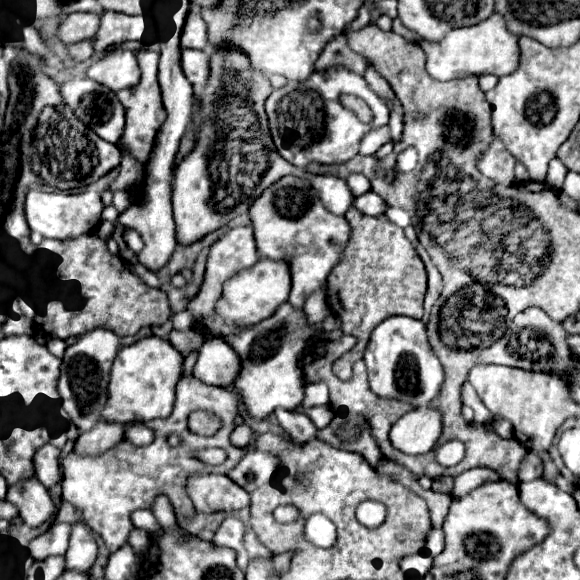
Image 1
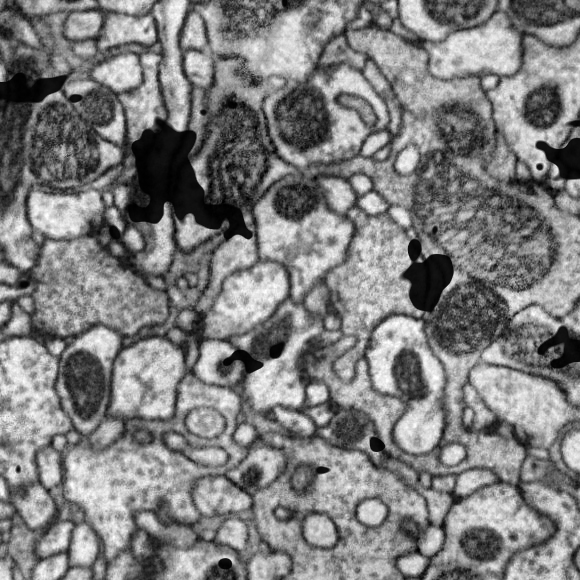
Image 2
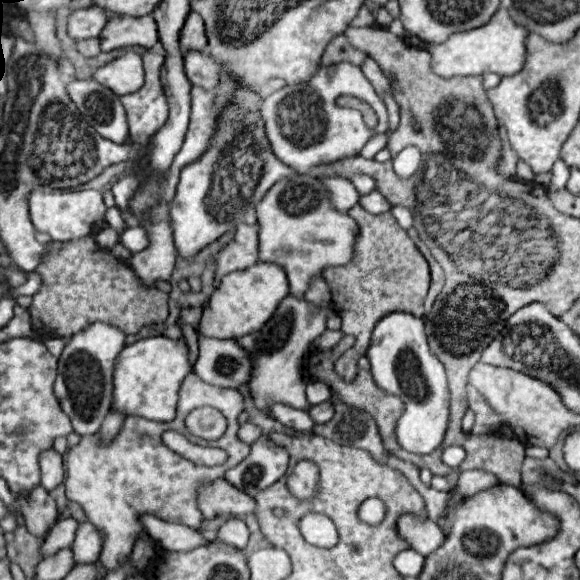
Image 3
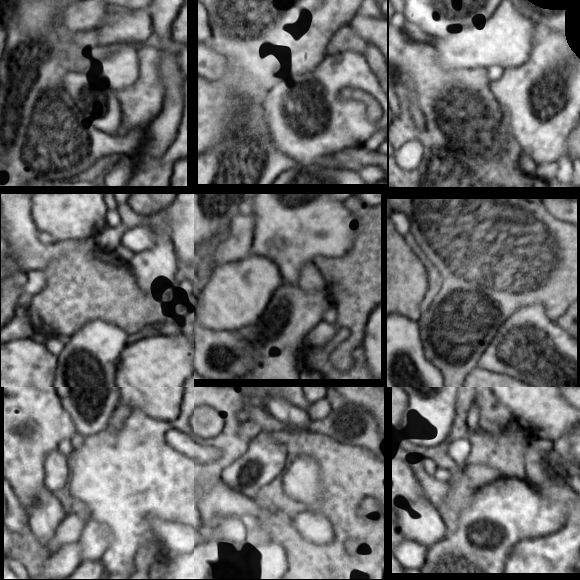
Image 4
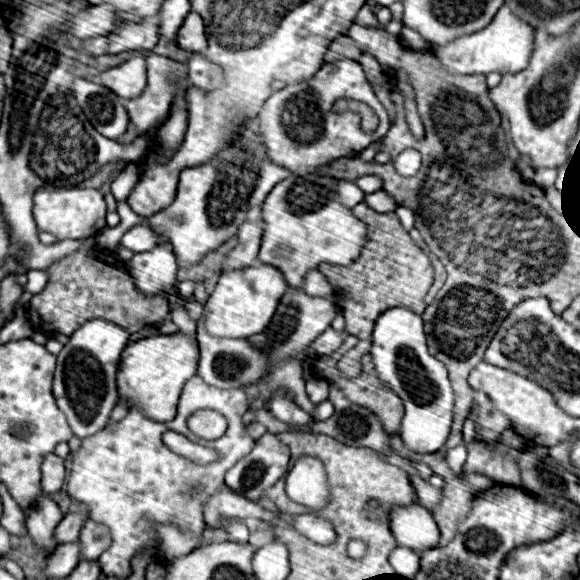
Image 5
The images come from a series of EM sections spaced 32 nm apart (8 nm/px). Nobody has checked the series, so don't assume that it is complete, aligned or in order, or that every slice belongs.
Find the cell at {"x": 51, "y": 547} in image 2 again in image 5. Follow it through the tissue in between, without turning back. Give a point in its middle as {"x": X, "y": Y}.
{"x": 70, "y": 529}

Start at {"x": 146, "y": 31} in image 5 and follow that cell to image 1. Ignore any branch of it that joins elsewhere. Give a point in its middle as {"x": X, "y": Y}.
{"x": 116, "y": 28}

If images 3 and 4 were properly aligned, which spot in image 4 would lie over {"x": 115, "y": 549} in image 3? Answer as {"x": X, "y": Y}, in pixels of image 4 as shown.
{"x": 119, "y": 548}

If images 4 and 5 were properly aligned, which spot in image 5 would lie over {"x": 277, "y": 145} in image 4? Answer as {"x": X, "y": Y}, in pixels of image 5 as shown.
{"x": 273, "y": 155}

